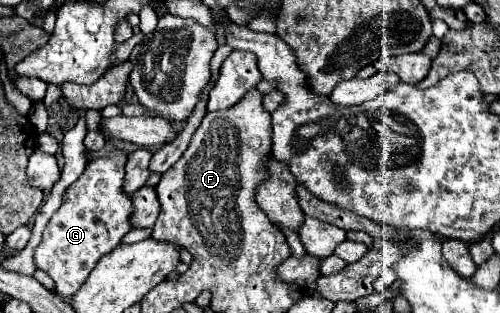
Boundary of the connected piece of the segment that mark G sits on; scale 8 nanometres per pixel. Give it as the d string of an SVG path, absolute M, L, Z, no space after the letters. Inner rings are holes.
M113 151L107 157L91 161L85 173L65 191L65 203L57 209L43 231L43 239L35 249L35 265L55 281L55 291L61 297L75 295L97 261L111 253L121 243L123 235L131 231L131 197L121 189L125 161L127 157L123 151Z

